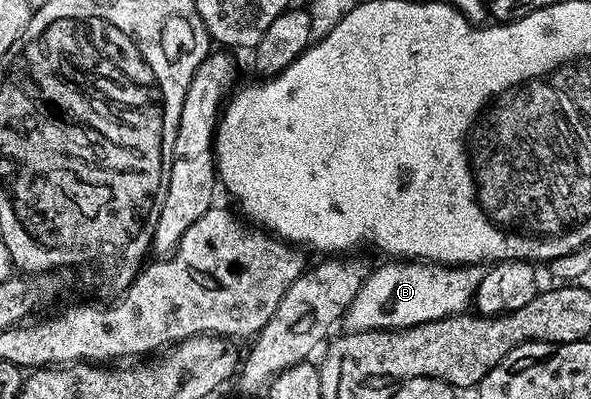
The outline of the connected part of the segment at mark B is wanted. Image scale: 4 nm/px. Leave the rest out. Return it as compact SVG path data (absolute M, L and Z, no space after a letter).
M392 259L389 265L373 268L364 278L358 295L348 305L343 315L345 330L409 329L418 323L454 317L473 304L478 283L484 277L479 265L449 267L415 259Z

